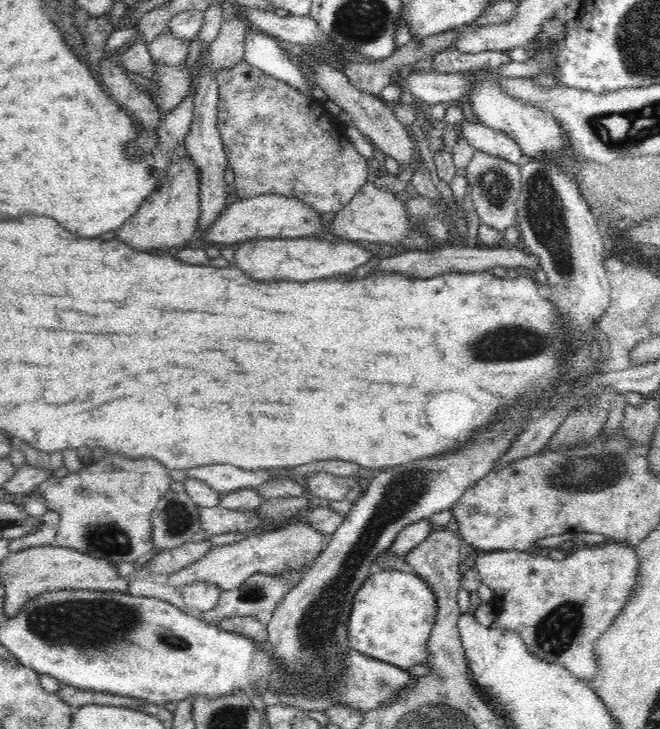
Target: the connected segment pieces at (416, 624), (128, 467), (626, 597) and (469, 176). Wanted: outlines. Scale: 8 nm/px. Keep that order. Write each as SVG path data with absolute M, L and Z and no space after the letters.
M377 570L364 580L354 595L348 619L350 647L362 655L408 669L428 658L426 644L436 624L436 595L414 572Z
M116 454L106 456L78 472L69 472L64 477L50 476L34 489L37 494L43 496L47 510L54 510L60 514L55 536L57 547L68 547L86 556L107 560L116 565L122 562L140 564L153 553L151 516L160 498L164 498L164 494L170 491L172 482L167 468L156 459L130 460Z
M608 540L592 548L578 545L563 560L550 559L545 551L486 551L475 556L474 566L493 590L497 615L491 627L515 630L530 654L565 666L576 680L590 683L598 676L594 642L630 602L639 584L640 559L634 545Z
M474 149L473 157L465 167L465 178L481 224L500 232L517 224L516 202L522 185L521 165Z

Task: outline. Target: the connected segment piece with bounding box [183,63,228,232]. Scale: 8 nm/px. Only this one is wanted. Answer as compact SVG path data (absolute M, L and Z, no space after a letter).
M204 63L199 74L199 85L194 98L194 118L183 147L183 152L191 156L191 160L199 170L200 216L198 216L196 226L199 232L205 231L217 219L220 212L225 209L224 206L228 200L227 184L224 181L228 159L217 125L219 90L216 78L212 69Z

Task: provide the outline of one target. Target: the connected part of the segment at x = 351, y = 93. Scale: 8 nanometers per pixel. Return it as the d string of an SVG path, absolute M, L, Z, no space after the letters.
M314 60L312 64L312 72L314 78L312 80L316 85L328 96L328 100L339 105L344 109L352 120L352 124L358 127L359 131L367 140L371 140L377 154L380 157L388 155L404 166L409 165L410 162L416 162L412 159L412 148L414 143L408 133L404 129L404 125L396 118L394 111L392 111L384 102L377 99L375 95L362 92L358 90L340 71L340 65L328 63L328 61Z

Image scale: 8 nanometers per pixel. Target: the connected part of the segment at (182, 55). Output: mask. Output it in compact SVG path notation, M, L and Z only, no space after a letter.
M166 29L160 36L157 36L150 44L151 62L161 62L168 66L180 66L188 58L189 40L178 39L172 35L170 29Z

